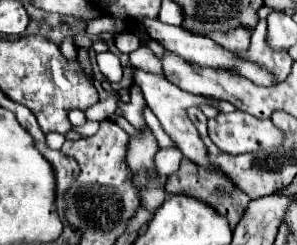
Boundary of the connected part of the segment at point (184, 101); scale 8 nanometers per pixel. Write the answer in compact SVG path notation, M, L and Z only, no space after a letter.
M132 67L132 79L134 79L134 83L142 89L142 95L144 95L144 99L146 99L146 105L148 105L148 107L152 109L152 113L158 117L162 129L170 135L170 139L176 143L176 147L182 151L182 155L184 155L186 159L194 161L198 167L210 169L210 173L220 173L218 169L214 169L214 165L210 165L210 159L206 157L206 145L202 145L202 137L198 137L198 129L194 129L194 123L186 117L186 109L192 106L200 106L202 103L209 103L209 106L219 109L220 112L229 113L236 110L236 107L228 101L208 99L208 97L186 93L186 91L174 87L164 75L148 73L148 71L142 71L142 69L138 69L138 67Z

